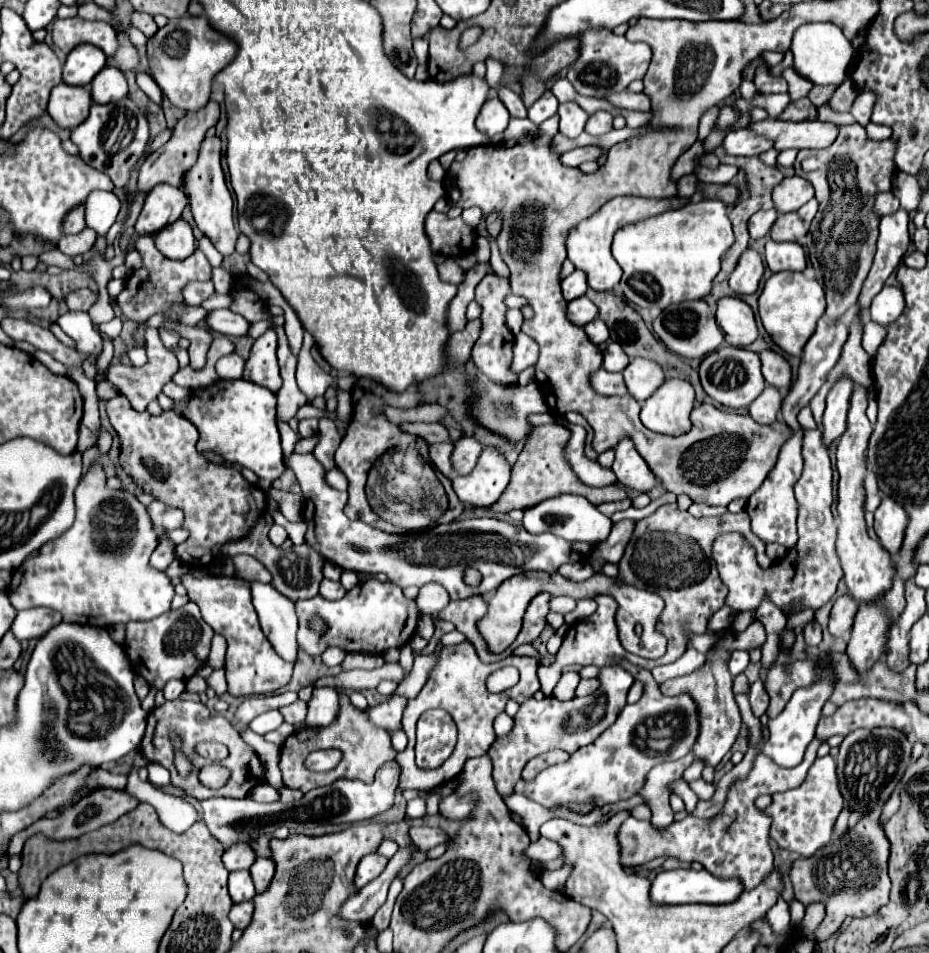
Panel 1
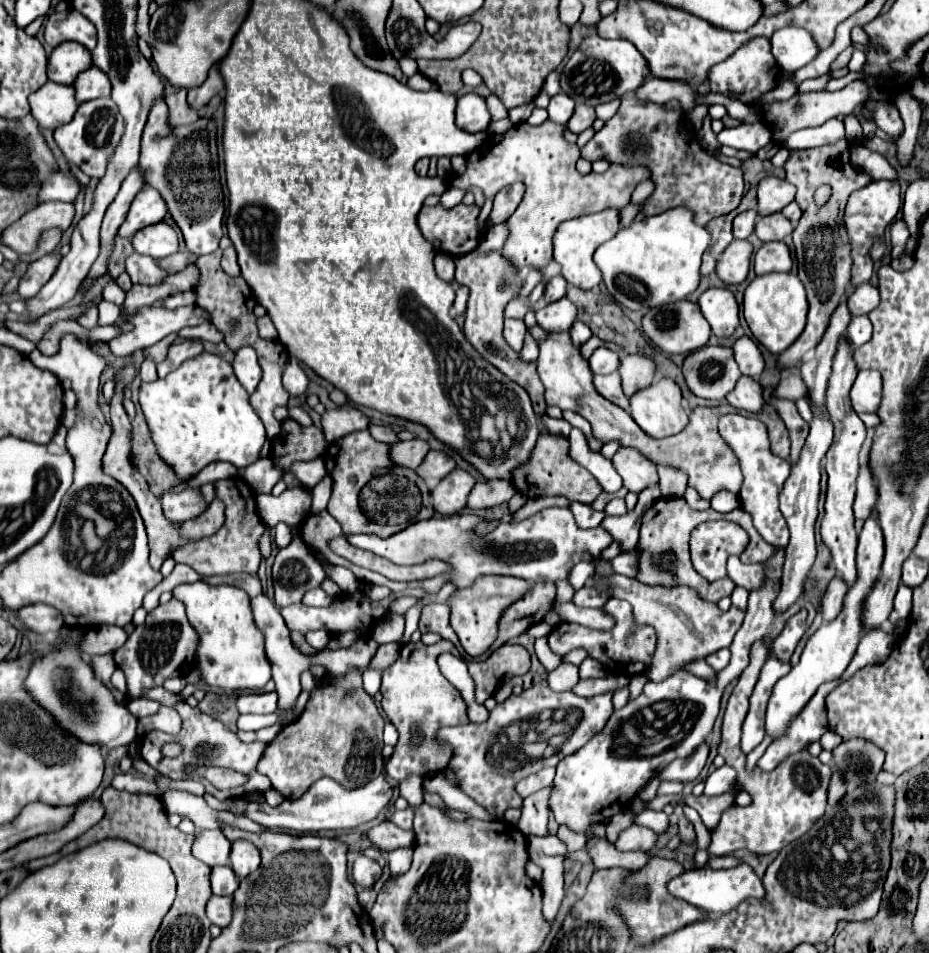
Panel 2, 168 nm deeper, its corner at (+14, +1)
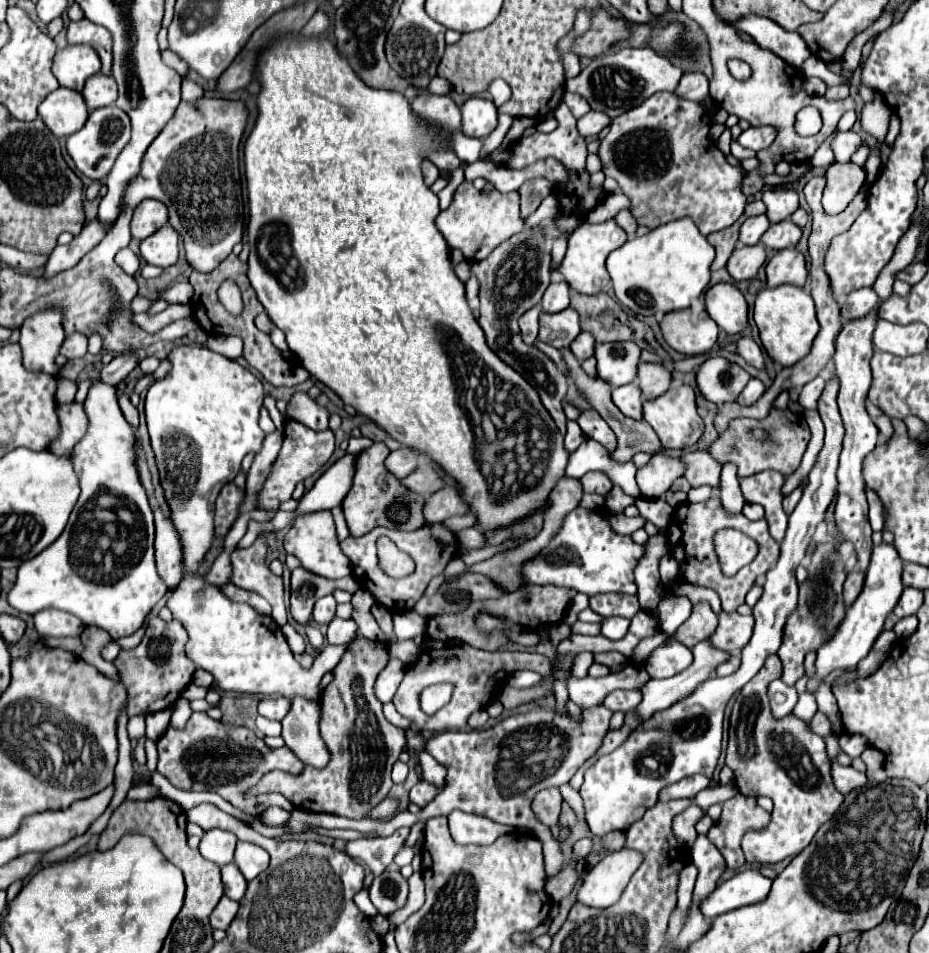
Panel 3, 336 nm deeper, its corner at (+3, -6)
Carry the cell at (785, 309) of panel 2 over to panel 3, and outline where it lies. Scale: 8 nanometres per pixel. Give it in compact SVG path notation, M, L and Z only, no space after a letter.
M781 284L777 288L765 288L757 294L755 300L755 324L759 328L761 344L767 350L769 358L779 366L793 366L799 362L807 350L811 348L813 338L819 332L819 324L815 318L813 298L799 286Z

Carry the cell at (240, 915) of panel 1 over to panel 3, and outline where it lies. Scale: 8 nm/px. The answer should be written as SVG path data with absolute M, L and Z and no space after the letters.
M223 896L223 898L219 900L219 904L215 906L215 910L211 912L211 916L209 916L209 924L211 924L213 928L227 930L227 926L229 926L231 920L235 918L237 910L239 910L239 904L237 904L235 900Z

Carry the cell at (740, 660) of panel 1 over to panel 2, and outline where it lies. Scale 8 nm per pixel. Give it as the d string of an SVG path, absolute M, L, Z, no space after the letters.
M720 649L708 657L708 665L714 671L722 671L724 665L728 665L728 663L730 663L730 649Z

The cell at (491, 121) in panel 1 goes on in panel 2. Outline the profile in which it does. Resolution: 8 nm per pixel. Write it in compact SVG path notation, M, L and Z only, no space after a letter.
M466 93L458 97L458 107L456 107L456 125L464 131L478 133L486 131L490 125L492 117L486 107L486 99L476 95L476 93Z

